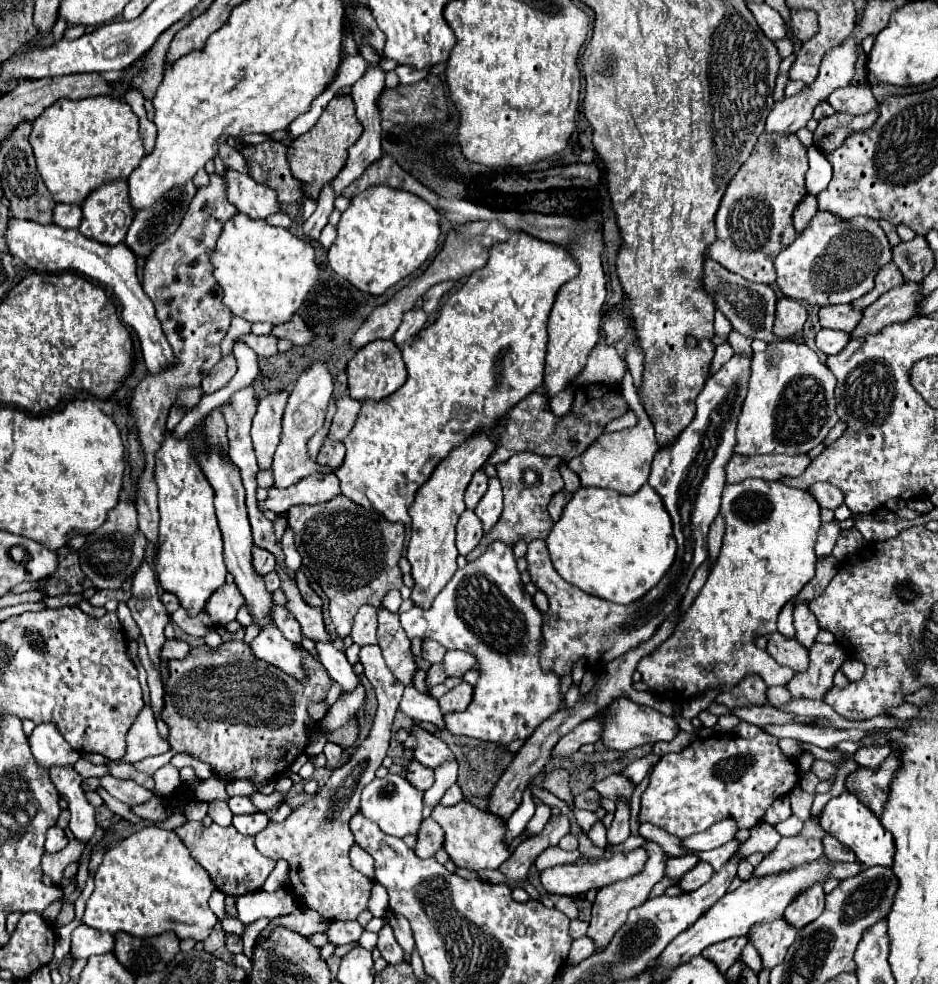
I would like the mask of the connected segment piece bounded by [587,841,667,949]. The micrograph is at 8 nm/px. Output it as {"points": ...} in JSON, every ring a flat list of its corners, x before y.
{"points":[[645,841,643,847,645,847,645,851,647,851,645,867,643,867,637,875,631,875,631,877,627,877,627,879,623,879,623,881,615,881,615,883,611,883,611,885,601,887,599,893,597,893,597,899,595,899,595,903,593,903,593,917,591,917,591,925,589,925,589,933,587,933,587,935,595,941,597,949,603,949,603,947,611,941,613,933,627,921,627,913,629,913,633,907,643,905,643,903,647,901,647,895,649,895,649,891,653,889,653,885,655,885,657,881,661,881,663,875,665,875,665,865,667,865,665,851,663,851,655,841]]}

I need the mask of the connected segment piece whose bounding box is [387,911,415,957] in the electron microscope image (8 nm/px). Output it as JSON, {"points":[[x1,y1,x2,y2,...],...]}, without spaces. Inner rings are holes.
{"points":[[389,911,389,913,387,913,387,917,389,917,389,923,391,923,393,931,395,931,395,937,397,937,399,945,401,945,401,947,403,947,403,951,411,957,411,955,413,955,413,951,415,951,415,939,413,939,413,933,411,933,409,921,407,921,405,917,401,917,401,915,397,915,397,913,393,913,393,911]]}

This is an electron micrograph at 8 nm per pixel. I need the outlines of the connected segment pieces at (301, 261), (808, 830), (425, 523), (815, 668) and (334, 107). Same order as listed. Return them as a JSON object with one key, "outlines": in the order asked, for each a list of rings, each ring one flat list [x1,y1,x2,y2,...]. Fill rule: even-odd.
{"outlines":[[[237,213,233,219,225,223,221,237,217,241,217,249,213,253,213,275,223,289,223,303,237,315,251,323,271,323,283,325,291,321,291,317,303,307,307,295,319,281,319,267,315,263,315,249,305,241,295,237,283,227,271,227,267,221,251,219,243,213]],[[809,819,797,837,781,839,775,851,765,855,765,859,755,867,751,879,767,877,771,873,789,873,799,865,815,861,823,853,823,845,821,845,823,837,825,831]],[[493,431,477,433,469,445,457,447,437,469,429,483,425,483,417,495,413,505,409,507,409,515,413,519,411,541,407,547,407,559,411,563,411,575,415,579,415,587,411,599,419,607,429,607,431,601,439,595,439,591,447,585,447,581,457,571,457,547,455,547,455,525,465,511,463,493,477,469,485,465,489,455,495,449,495,441,491,439]],[[813,643,809,657,811,657,809,673,793,675,793,679,785,687,797,699,823,701,827,691,831,691,833,687,833,675,841,667,841,663,847,659,847,653,837,643,833,645]],[[337,95,331,99,327,109,323,111,317,125,311,131,307,131,305,135,297,137,297,141,293,141,289,145,287,157,289,157,291,171,295,173,293,177,301,179,301,183,307,187,309,197,315,199,319,195,321,187,337,177,337,173,347,163,347,157,349,157,347,149,359,139,361,133,363,133,363,127,355,117,353,99,349,95]]]}

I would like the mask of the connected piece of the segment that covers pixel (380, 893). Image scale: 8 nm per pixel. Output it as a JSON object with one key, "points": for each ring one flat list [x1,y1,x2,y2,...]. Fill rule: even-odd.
{"points":[[375,883,373,899,369,903,369,911,373,913,373,917,383,917,387,913,387,891,379,883]]}

